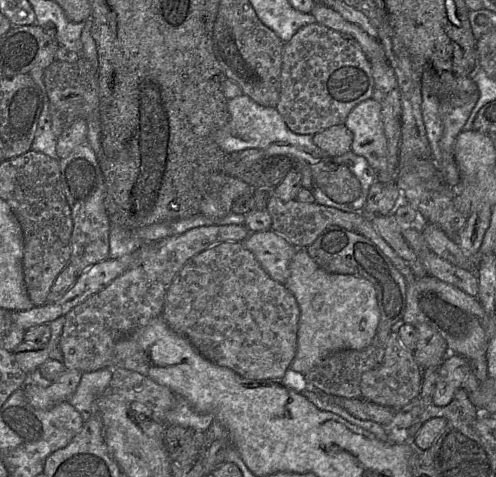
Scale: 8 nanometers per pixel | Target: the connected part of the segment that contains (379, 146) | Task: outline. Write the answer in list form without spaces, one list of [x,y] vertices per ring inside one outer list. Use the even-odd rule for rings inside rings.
[[[370,98],[356,105],[344,125],[351,132],[351,152],[363,156],[376,172],[385,169],[387,140],[381,119],[381,105]]]

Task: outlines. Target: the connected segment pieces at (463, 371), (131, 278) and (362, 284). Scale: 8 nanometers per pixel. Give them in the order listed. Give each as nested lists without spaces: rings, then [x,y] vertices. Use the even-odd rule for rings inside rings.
[[[450,352],[440,365],[432,401],[436,406],[448,405],[455,392],[462,388],[464,378],[470,371],[470,361]]]
[[[209,225],[190,229],[182,234],[169,236],[156,243],[145,243],[152,244],[152,249],[145,261],[116,277],[103,290],[93,294],[65,315],[66,320],[58,346],[63,354],[63,363],[66,369],[78,370],[82,373],[104,368],[112,369],[114,346],[117,341],[128,337],[136,329],[161,315],[166,293],[175,276],[188,260],[217,244],[223,242],[242,242],[250,233],[245,225]]]
[[[297,248],[285,286],[294,295],[300,309],[297,351],[291,370],[305,374],[335,351],[361,350],[371,344],[380,321],[380,311],[370,281],[354,275],[328,273],[309,256],[306,248]]]

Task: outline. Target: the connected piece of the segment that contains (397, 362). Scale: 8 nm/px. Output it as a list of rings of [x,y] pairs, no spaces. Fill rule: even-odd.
[[[403,322],[395,323],[392,327],[382,363],[361,377],[362,399],[394,410],[399,410],[413,399],[420,396],[422,386],[422,368],[418,365],[413,352],[406,349],[400,342],[398,329]]]

